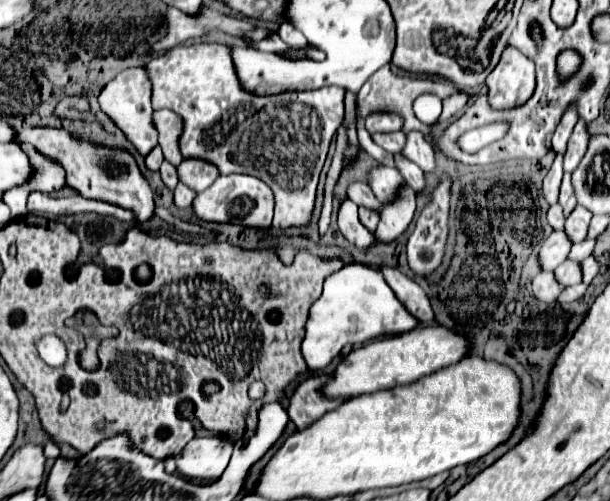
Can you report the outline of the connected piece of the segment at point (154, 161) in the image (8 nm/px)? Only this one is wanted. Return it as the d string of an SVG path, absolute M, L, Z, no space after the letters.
M157 145L157 147L151 149L151 153L145 157L145 163L147 163L147 167L149 167L151 171L159 171L163 159L165 159L165 157L163 157L163 151L161 151L161 147Z

